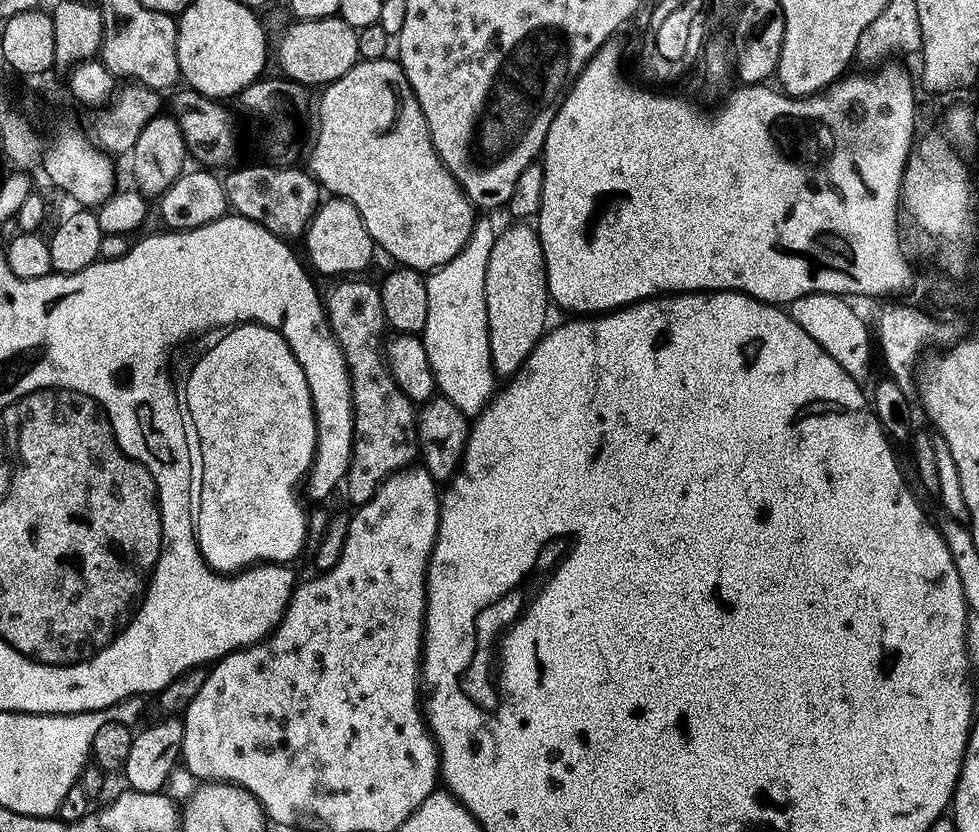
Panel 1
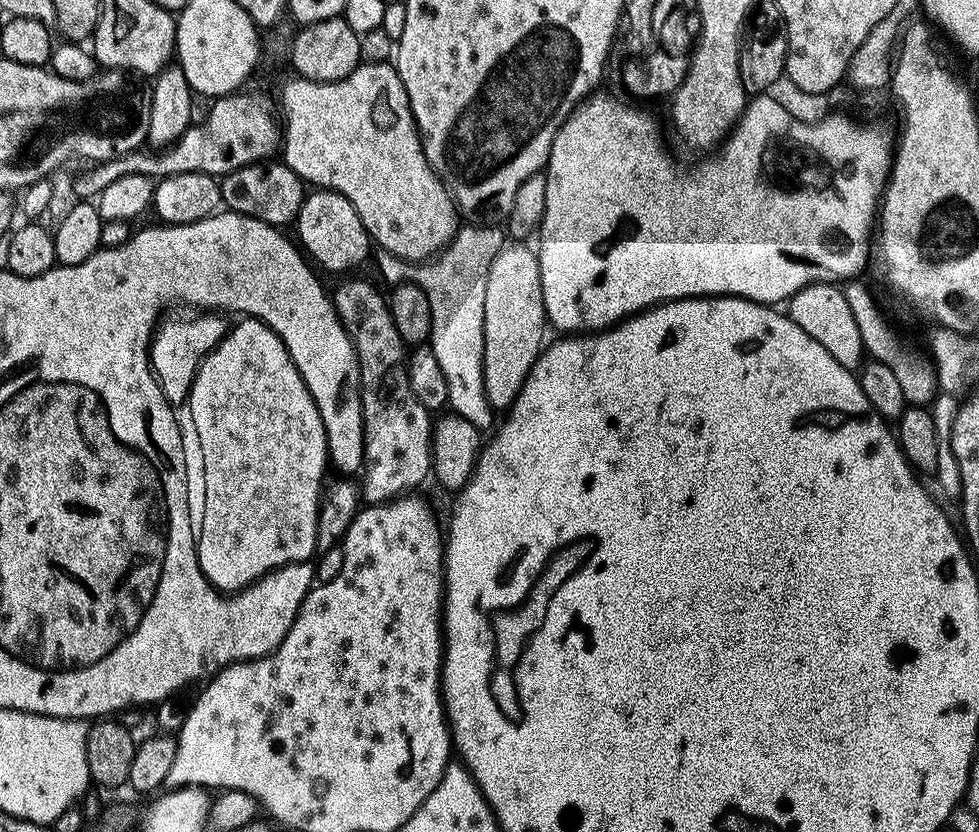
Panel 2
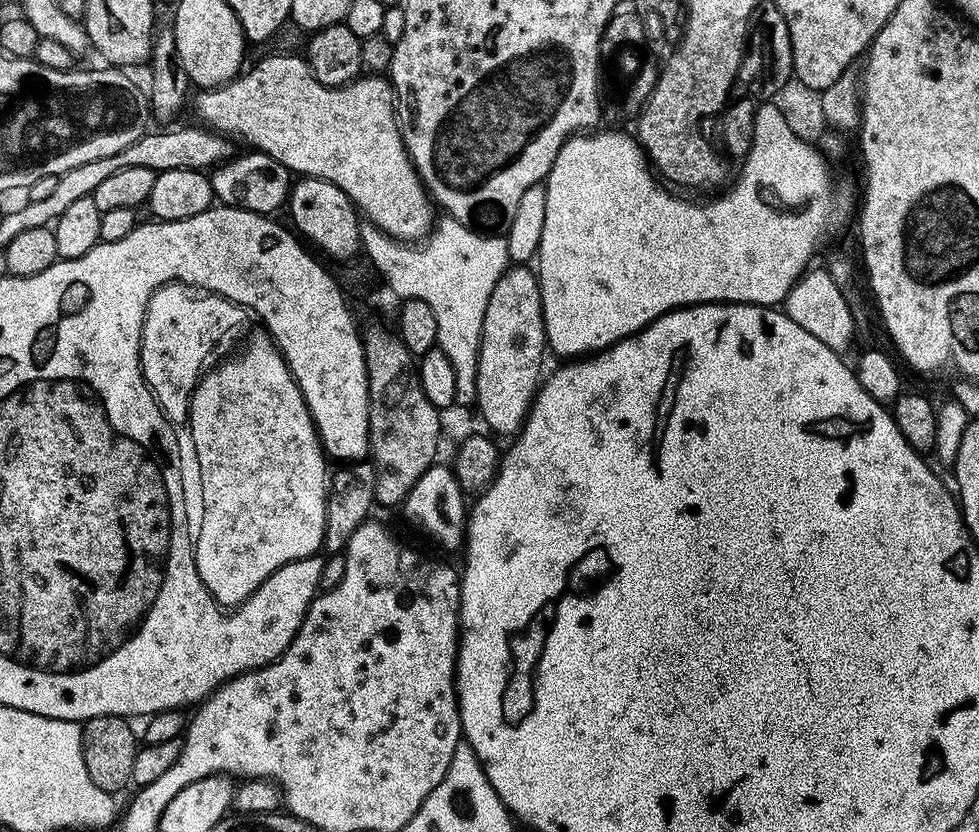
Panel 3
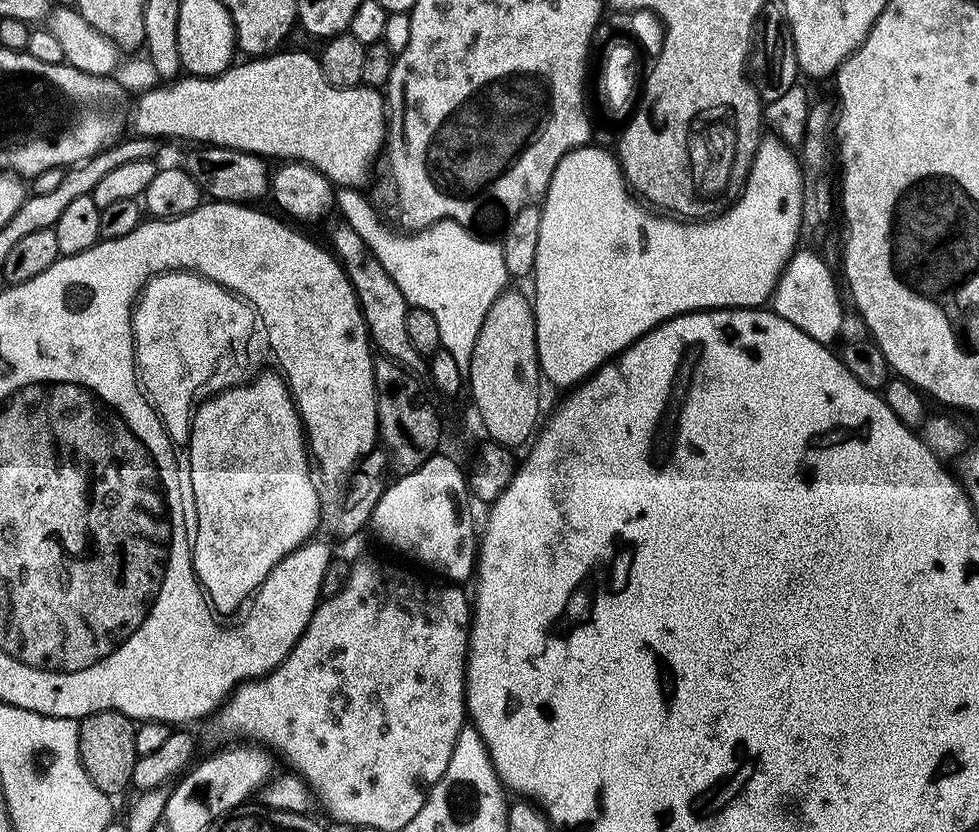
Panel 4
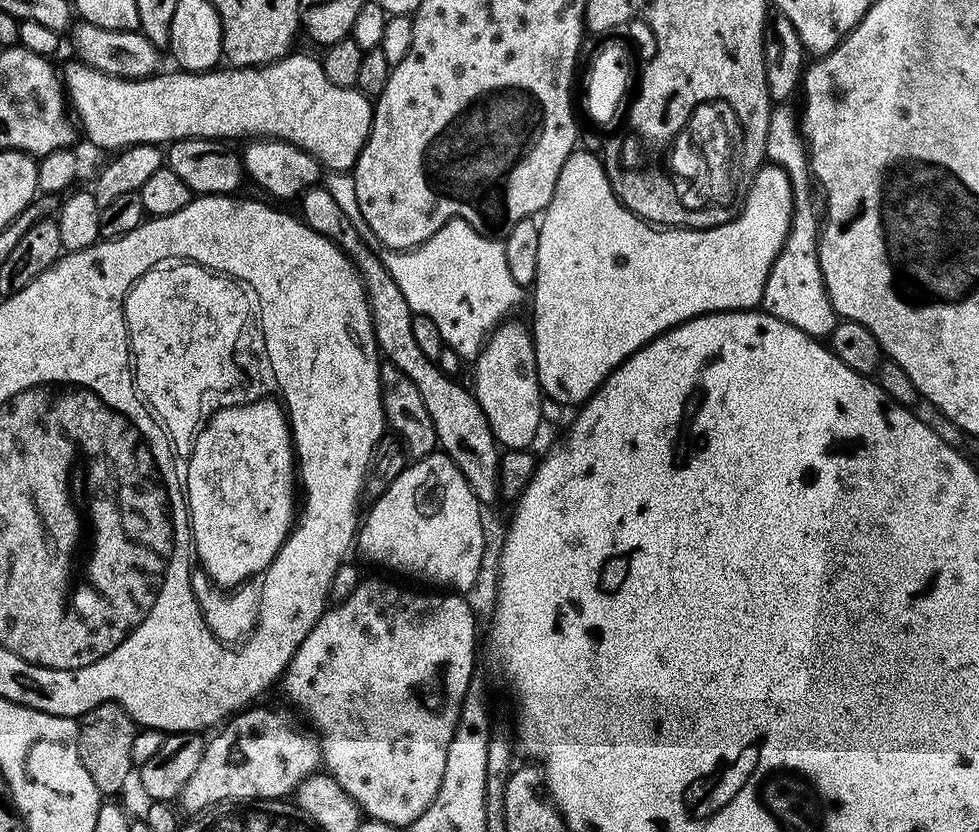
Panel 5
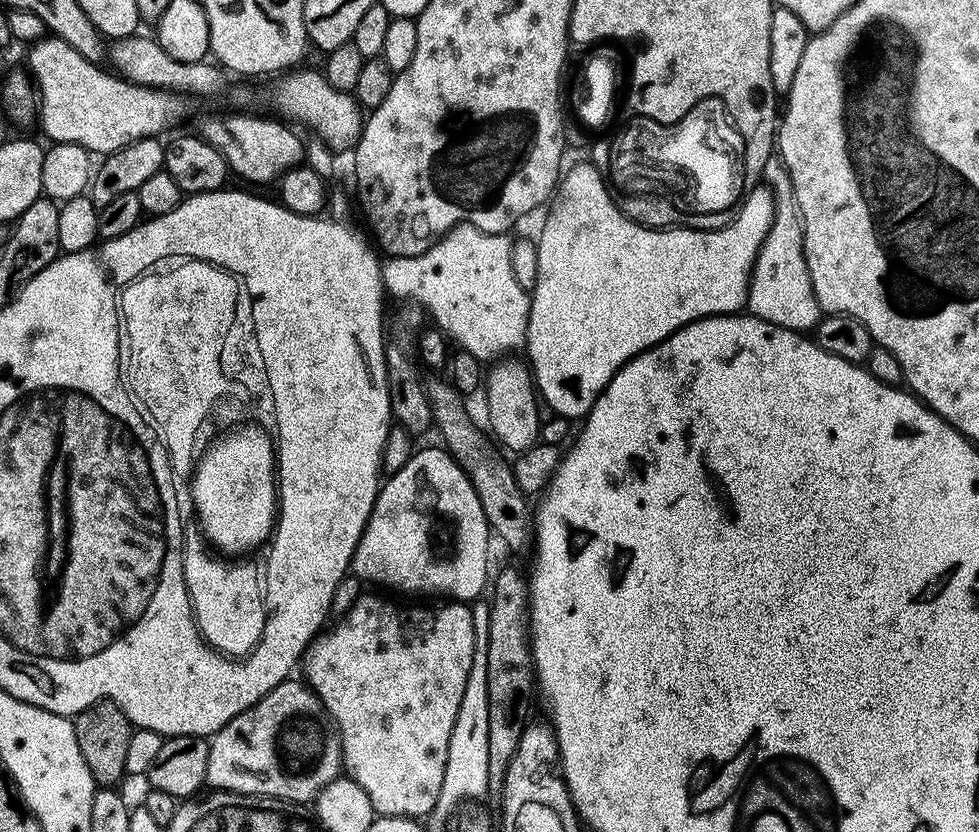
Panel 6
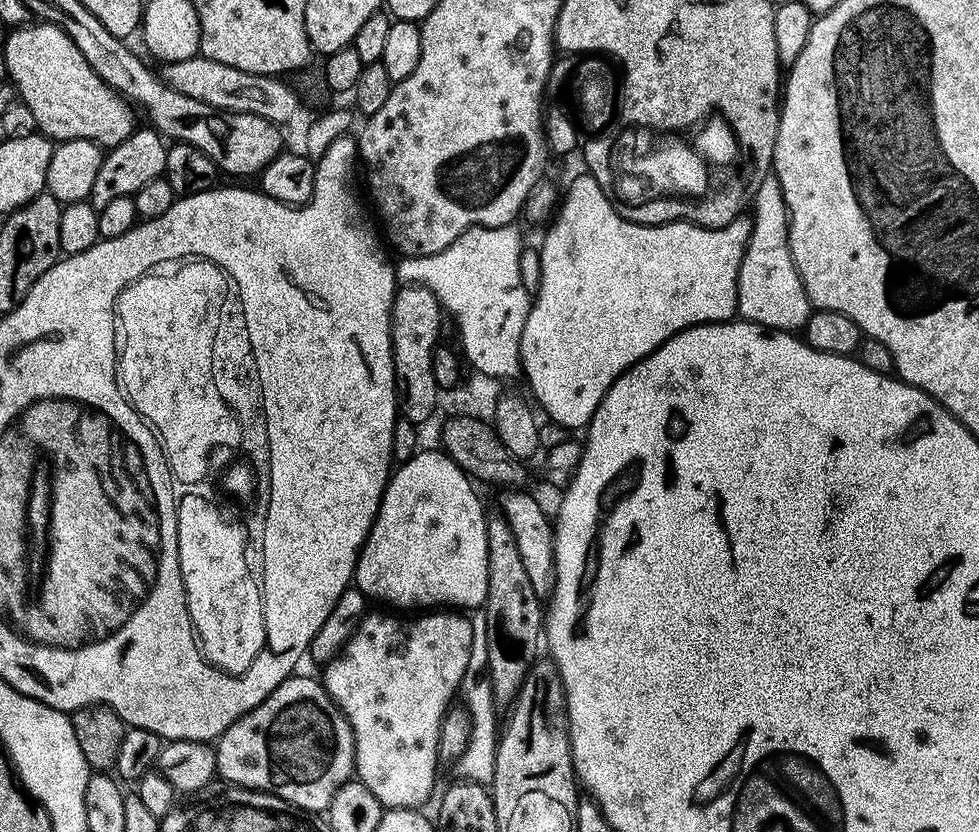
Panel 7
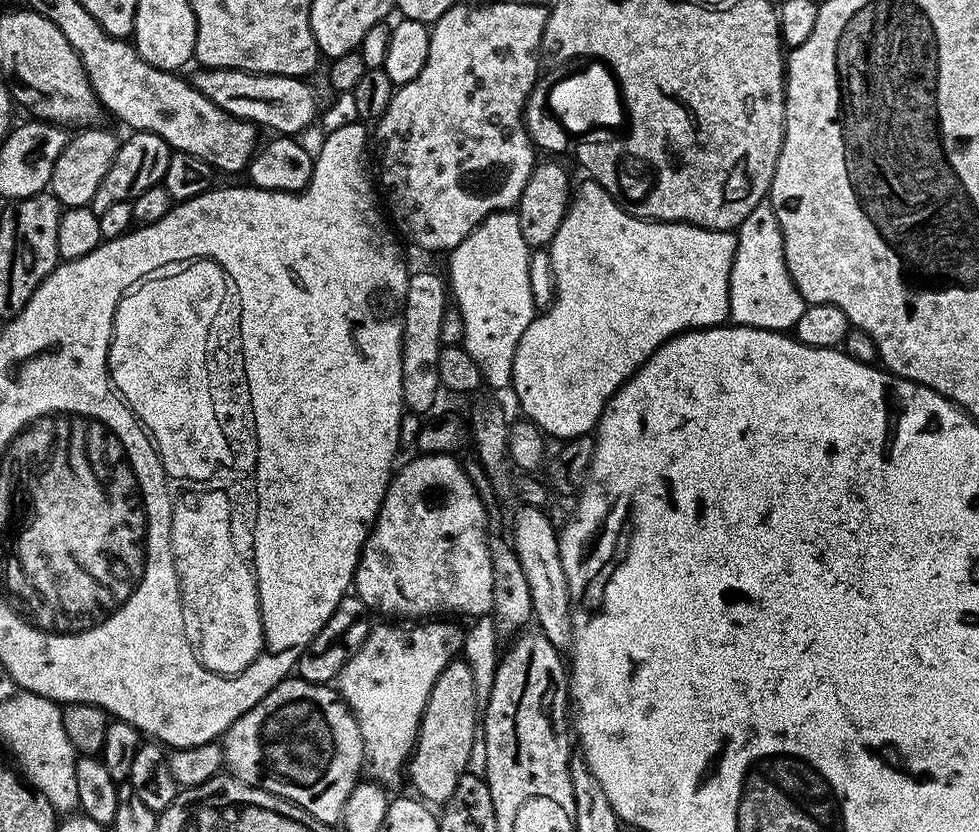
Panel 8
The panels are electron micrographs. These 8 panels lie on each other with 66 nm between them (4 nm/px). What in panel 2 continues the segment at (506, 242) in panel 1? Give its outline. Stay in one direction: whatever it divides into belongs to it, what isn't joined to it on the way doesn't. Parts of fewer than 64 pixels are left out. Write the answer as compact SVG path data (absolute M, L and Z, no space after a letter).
M508 242L500 249L486 278L486 318L484 319L484 365L482 378L488 406L493 410L511 409L534 362L545 347L544 299L540 258L524 242Z

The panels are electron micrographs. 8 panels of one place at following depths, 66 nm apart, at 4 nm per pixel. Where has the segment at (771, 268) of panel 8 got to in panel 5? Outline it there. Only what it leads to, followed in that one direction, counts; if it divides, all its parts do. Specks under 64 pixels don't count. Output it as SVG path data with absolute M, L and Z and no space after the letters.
M780 102L775 105L770 114L770 126L766 130L763 138L762 149L765 157L771 163L777 164L790 178L792 187L792 225L788 228L788 236L784 240L784 245L779 254L774 258L770 274L766 278L764 287L764 298L762 301L763 311L768 312L774 318L782 322L790 322L790 326L798 326L806 334L817 338L827 338L838 323L836 311L832 309L832 303L828 297L828 291L822 278L820 269L820 250L818 247L818 204L812 201L812 188L814 192L814 181L812 170L808 163L808 146L804 143L802 131L802 116L799 111L791 108L791 103Z

